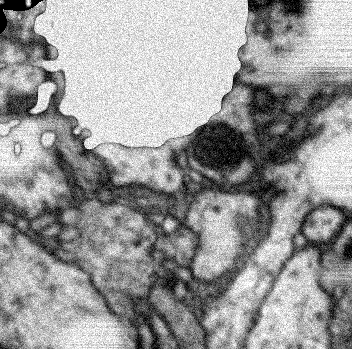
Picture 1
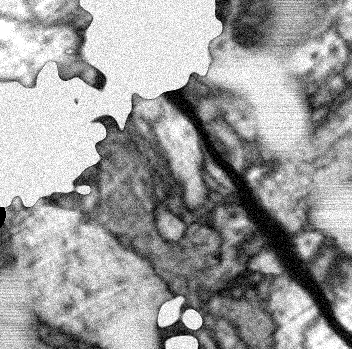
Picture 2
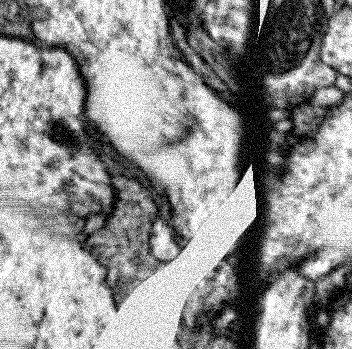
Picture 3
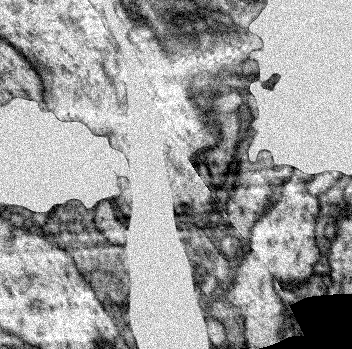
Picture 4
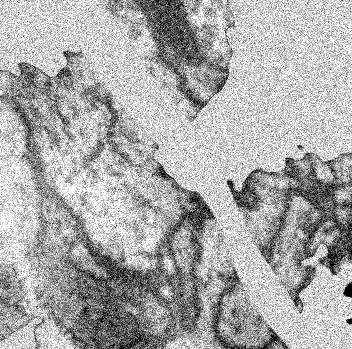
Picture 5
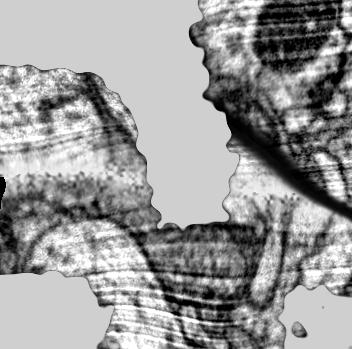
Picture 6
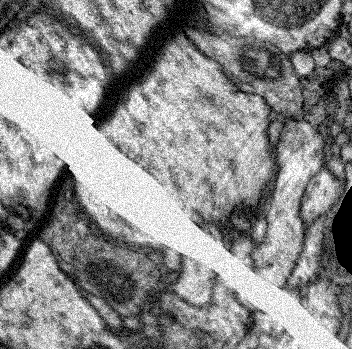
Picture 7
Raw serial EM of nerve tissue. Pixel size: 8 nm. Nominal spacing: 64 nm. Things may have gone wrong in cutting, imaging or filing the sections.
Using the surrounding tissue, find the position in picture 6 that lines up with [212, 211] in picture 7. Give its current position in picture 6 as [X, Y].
[276, 215]

